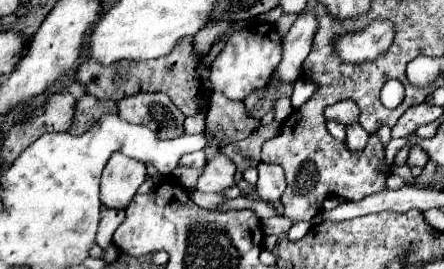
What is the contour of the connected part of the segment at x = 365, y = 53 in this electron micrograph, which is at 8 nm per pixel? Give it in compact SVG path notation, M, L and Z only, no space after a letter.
M374 19L364 29L354 33L344 33L332 41L334 53L344 63L364 63L374 61L384 55L394 43L394 23L388 19Z

